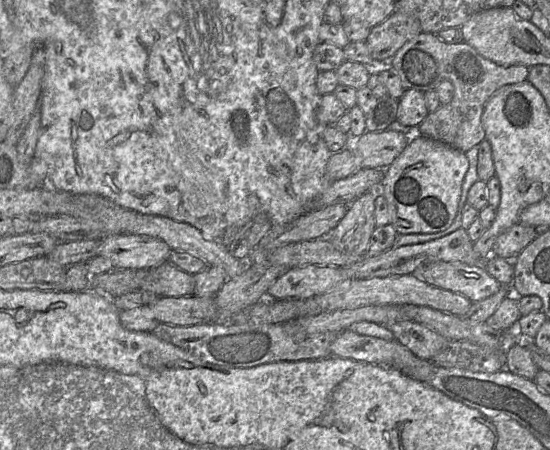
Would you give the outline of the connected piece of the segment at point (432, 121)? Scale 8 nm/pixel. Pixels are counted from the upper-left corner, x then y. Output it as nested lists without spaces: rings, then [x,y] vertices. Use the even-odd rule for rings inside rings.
[[[421,32],[420,34],[418,34],[413,39],[406,42],[395,53],[395,55],[390,59],[389,64],[383,65],[383,66],[390,66],[390,67],[392,67],[393,69],[396,70],[405,90],[410,89],[410,90],[416,90],[416,91],[425,93],[425,92],[431,91],[431,90],[435,91],[438,84],[440,82],[442,82],[443,80],[448,80],[453,84],[453,86],[454,86],[454,96],[453,96],[451,102],[447,105],[440,105],[439,109],[437,109],[435,112],[429,113],[427,115],[427,117],[425,118],[425,120],[418,126],[418,128],[416,130],[416,134],[431,138],[431,139],[438,141],[438,142],[442,142],[442,143],[444,143],[444,144],[446,144],[450,147],[453,147],[453,148],[455,148],[455,149],[457,149],[457,150],[459,150],[463,153],[466,153],[467,151],[469,151],[474,146],[479,146],[479,144],[482,141],[485,140],[485,131],[484,131],[484,128],[482,126],[482,115],[483,115],[483,112],[484,112],[485,105],[486,105],[487,101],[490,99],[490,97],[498,89],[500,89],[500,88],[502,88],[506,85],[518,84],[518,83],[522,83],[522,82],[527,81],[528,74],[529,74],[529,68],[524,66],[524,65],[513,65],[513,66],[508,66],[508,67],[500,66],[500,65],[488,60],[488,59],[484,58],[483,56],[481,56],[472,46],[470,46],[469,44],[467,44],[464,41],[462,41],[461,43],[457,43],[457,44],[447,43],[447,42],[444,42],[443,40],[441,40],[436,34],[427,33],[427,32]]]

